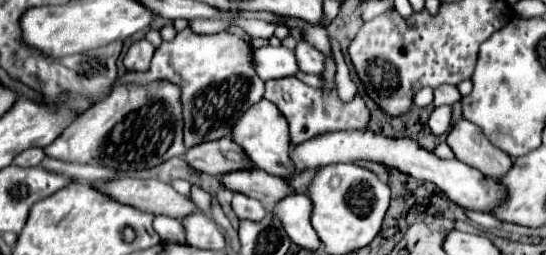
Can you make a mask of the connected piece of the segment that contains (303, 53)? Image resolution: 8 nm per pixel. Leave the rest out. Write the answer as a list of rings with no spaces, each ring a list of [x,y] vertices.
[[[299,42],[295,46],[295,56],[297,56],[299,70],[311,72],[311,74],[319,74],[321,72],[321,68],[323,68],[323,56],[321,56],[321,52],[317,52],[307,42]]]

